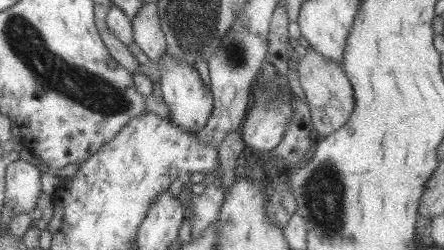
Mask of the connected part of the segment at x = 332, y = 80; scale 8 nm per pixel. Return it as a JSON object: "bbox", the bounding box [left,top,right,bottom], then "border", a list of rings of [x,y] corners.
{"bbox":[297,46,354,139],"border":[[[309,46],[306,54],[299,57],[297,72],[310,112],[313,136],[320,139],[330,135],[334,130],[342,127],[353,112],[354,95],[348,77],[341,65],[327,61]]]}

